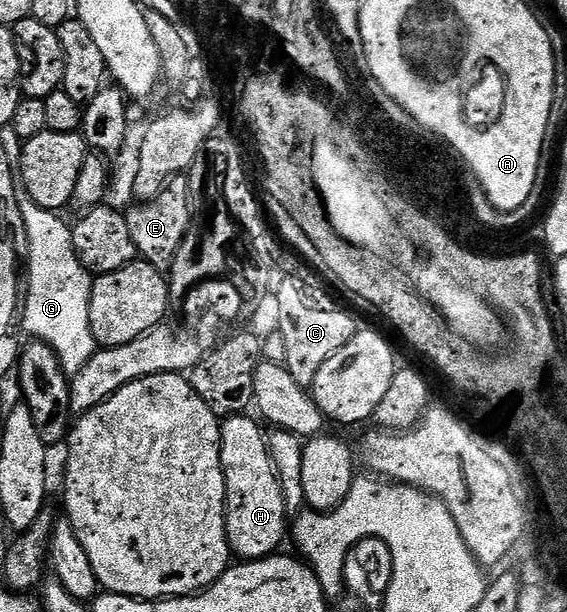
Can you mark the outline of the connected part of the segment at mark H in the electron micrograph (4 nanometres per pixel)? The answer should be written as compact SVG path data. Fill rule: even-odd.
M242 414L228 417L221 426L221 465L225 471L225 529L230 553L242 561L261 560L264 556L272 556L280 549L277 547L287 540L287 513L283 490L277 480L277 473L273 471L266 433L261 433L262 425L254 420L249 414Z

